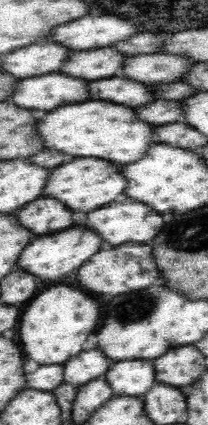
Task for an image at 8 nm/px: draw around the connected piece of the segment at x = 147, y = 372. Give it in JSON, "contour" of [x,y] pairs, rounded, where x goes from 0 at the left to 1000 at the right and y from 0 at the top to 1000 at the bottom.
{"contour":[[[683,845],[538,854],[500,887],[548,932],[692,929],[750,901],[731,849],[683,849]]]}

